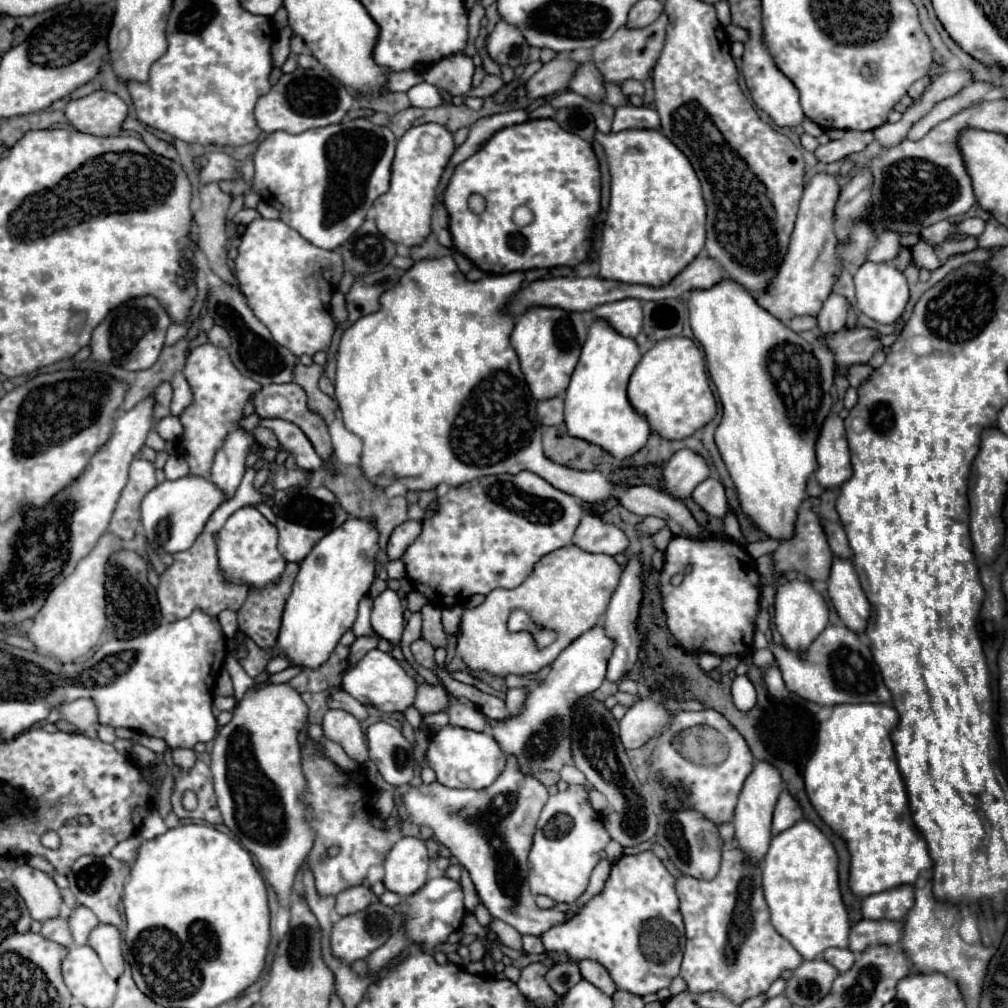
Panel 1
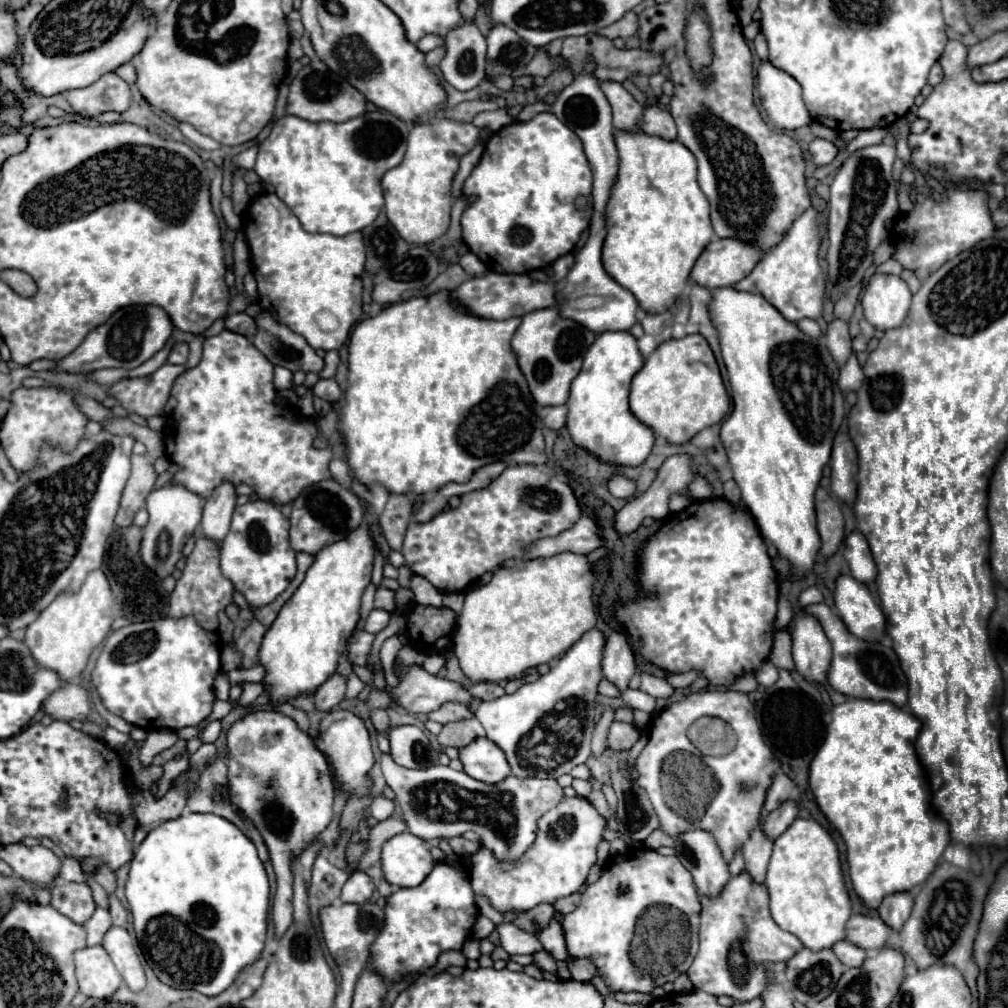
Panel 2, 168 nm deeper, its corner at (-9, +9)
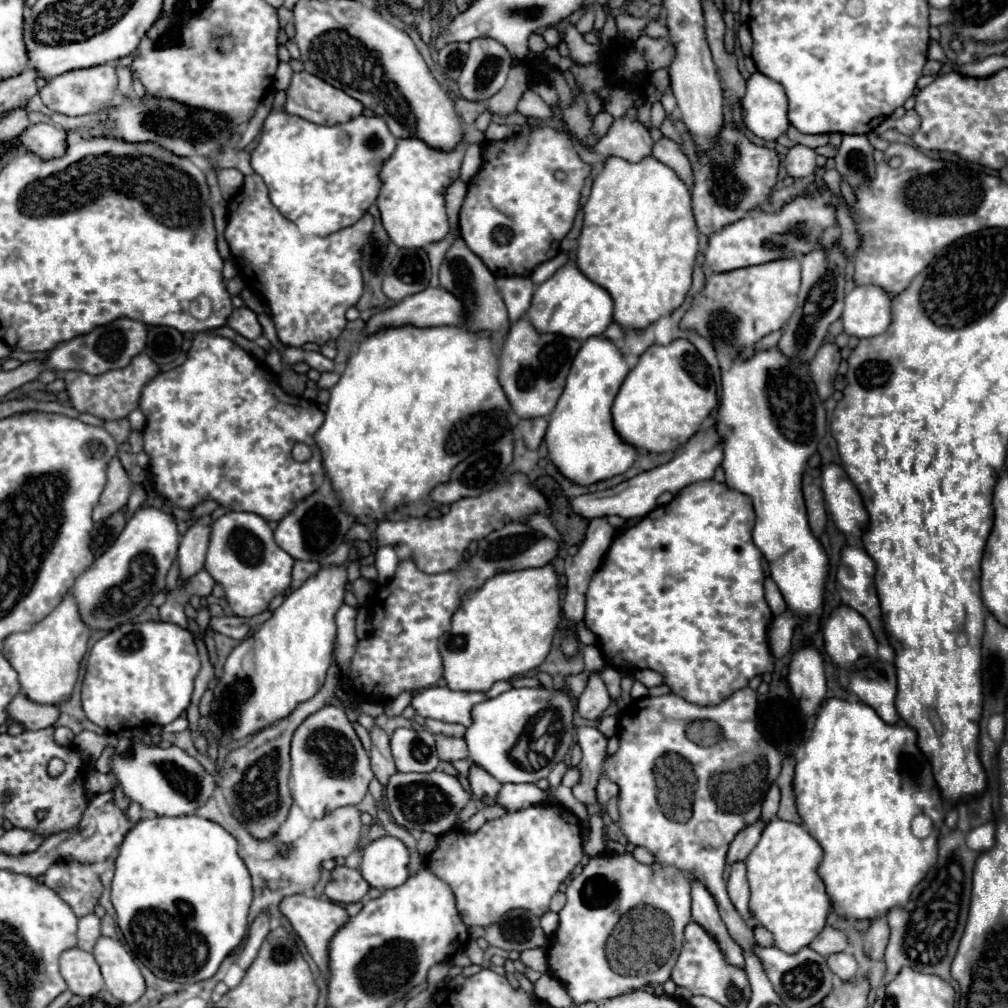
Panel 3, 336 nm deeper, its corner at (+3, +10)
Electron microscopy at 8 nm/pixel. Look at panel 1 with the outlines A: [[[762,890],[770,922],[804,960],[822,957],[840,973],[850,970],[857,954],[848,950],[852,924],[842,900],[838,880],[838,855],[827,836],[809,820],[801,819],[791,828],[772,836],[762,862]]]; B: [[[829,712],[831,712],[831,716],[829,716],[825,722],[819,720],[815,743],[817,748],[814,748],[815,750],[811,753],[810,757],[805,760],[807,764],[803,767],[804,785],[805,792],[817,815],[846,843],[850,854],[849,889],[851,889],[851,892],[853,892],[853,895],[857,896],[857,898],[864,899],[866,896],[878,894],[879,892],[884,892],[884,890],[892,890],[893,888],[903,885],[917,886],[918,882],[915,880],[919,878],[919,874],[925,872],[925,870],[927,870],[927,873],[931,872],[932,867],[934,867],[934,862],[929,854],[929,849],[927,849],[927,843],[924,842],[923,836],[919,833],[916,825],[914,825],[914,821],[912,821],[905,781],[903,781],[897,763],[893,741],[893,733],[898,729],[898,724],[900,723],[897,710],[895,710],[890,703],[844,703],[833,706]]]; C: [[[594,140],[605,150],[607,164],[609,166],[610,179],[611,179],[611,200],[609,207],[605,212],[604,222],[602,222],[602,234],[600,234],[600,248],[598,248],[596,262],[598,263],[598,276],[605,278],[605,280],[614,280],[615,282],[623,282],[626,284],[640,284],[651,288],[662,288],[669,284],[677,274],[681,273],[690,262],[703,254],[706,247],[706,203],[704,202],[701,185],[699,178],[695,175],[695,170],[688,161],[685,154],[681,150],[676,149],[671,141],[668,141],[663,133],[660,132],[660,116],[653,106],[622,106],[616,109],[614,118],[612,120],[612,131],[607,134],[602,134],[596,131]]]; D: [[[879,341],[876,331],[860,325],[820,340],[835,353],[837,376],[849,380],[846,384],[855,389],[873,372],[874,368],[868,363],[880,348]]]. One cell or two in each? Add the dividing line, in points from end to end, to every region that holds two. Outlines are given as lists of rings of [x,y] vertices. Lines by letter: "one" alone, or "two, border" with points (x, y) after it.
A: two, border (847, 948), (828, 947), (821, 955)
B: one
C: two, border (659, 130), (623, 129), (617, 132), (612, 131)
D: two, border (867, 363), (852, 364), (846, 370), (845, 376)

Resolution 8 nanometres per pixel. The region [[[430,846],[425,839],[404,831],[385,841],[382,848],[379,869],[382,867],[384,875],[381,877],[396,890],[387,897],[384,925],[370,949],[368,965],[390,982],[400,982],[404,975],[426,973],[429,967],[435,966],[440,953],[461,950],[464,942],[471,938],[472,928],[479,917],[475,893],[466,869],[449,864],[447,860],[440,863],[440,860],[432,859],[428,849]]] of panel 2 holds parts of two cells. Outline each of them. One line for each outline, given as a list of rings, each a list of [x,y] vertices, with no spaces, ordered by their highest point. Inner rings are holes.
[[[404,831],[404,833],[400,833],[385,841],[379,865],[379,869],[382,867],[382,871],[384,871],[384,875],[381,876],[382,879],[388,881],[395,889],[412,888],[420,885],[428,877],[428,874],[432,872],[437,860],[436,858],[432,859],[432,853],[428,849],[430,846],[430,843],[425,839],[408,831]]]
[[[436,860],[432,872],[420,885],[397,888],[387,897],[384,925],[370,949],[368,963],[387,981],[400,982],[404,975],[426,973],[435,966],[440,953],[461,950],[472,936],[479,912],[471,879],[464,867],[443,862]]]

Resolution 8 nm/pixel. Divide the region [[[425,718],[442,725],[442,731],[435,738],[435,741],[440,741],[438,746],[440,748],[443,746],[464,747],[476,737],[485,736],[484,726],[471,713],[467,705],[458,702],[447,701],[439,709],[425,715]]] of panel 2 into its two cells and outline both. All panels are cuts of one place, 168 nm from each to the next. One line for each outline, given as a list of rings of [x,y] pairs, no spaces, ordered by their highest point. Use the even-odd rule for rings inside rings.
[[[447,701],[443,703],[439,709],[431,711],[425,715],[426,719],[432,719],[435,722],[440,723],[442,726],[447,725],[453,721],[460,721],[461,719],[467,719],[473,717],[470,709],[467,705],[463,705],[458,702]]]
[[[476,716],[453,721],[442,726],[442,731],[436,736],[435,741],[440,741],[438,747],[451,746],[455,748],[464,747],[476,737],[485,736],[484,726],[480,724]]]

